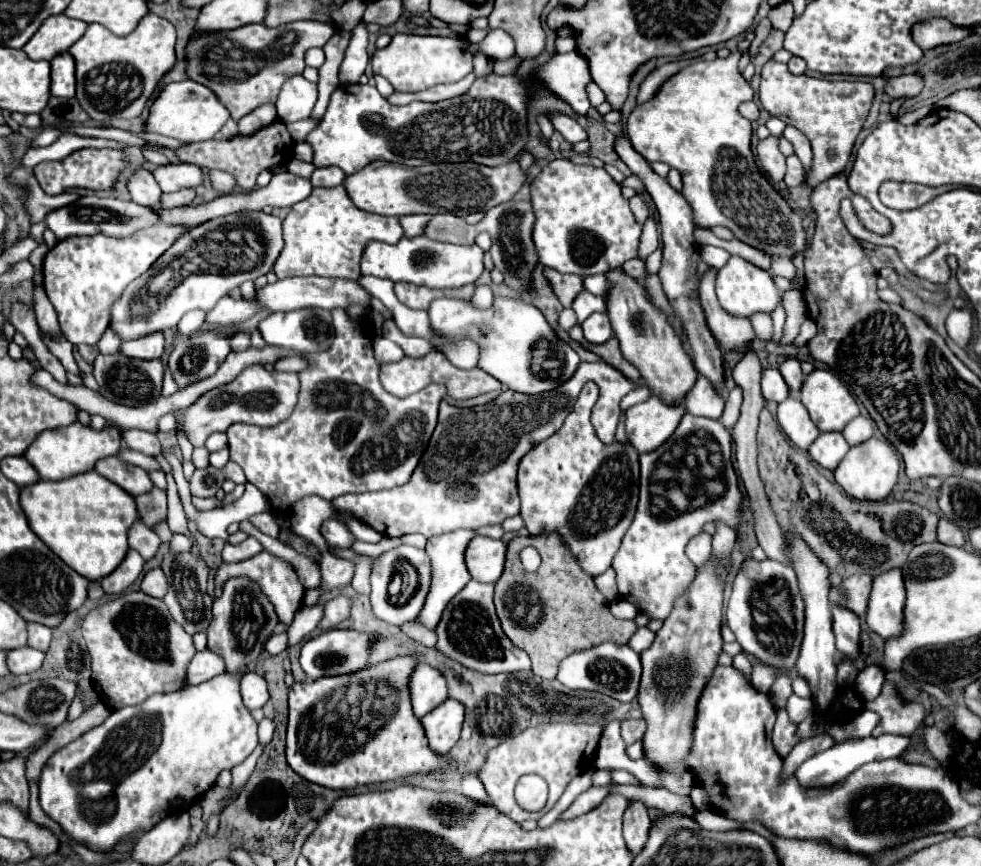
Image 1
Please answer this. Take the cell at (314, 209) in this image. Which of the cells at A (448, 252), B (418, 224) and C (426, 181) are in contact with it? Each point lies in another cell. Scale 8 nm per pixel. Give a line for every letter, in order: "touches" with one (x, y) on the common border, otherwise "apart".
A: touches (368, 244)
B: touches (400, 224)
C: touches (364, 209)

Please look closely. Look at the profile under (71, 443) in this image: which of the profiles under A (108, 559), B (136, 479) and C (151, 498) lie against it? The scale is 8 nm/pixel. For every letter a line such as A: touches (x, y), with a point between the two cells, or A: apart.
A: touches (66, 477)
B: touches (103, 457)
C: apart

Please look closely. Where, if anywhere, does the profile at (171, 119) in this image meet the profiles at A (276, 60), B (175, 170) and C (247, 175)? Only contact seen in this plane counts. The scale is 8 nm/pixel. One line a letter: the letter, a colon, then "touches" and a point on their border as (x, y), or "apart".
A: touches (212, 91)
B: apart
C: touches (200, 141)

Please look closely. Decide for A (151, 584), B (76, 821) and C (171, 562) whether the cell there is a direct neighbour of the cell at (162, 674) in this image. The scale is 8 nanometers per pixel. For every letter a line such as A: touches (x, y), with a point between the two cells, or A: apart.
A: touches (150, 595)
B: touches (149, 697)
C: touches (175, 619)

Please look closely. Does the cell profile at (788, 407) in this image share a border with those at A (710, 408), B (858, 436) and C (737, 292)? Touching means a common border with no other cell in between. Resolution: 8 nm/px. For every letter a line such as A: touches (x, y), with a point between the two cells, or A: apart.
A: apart
B: apart
C: apart

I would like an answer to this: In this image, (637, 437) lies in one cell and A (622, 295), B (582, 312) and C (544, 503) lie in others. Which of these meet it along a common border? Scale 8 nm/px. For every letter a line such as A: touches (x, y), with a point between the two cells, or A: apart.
A: touches (664, 402)
B: apart
C: touches (633, 448)

